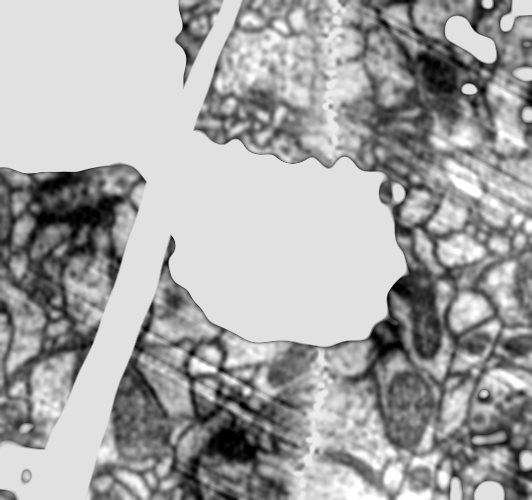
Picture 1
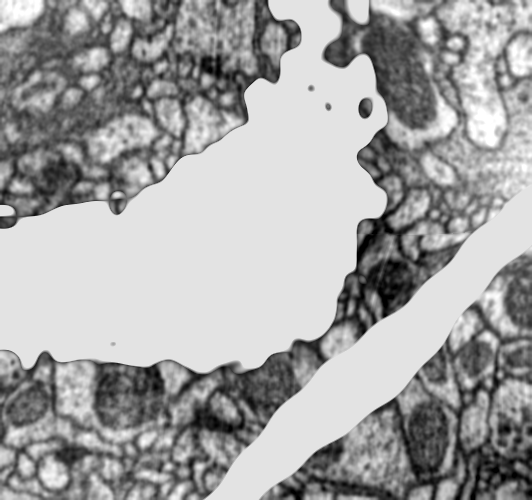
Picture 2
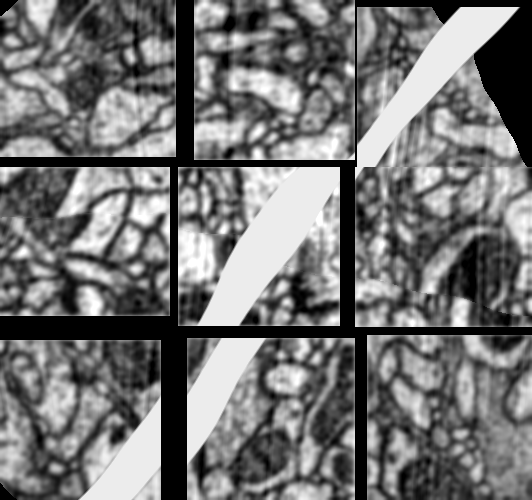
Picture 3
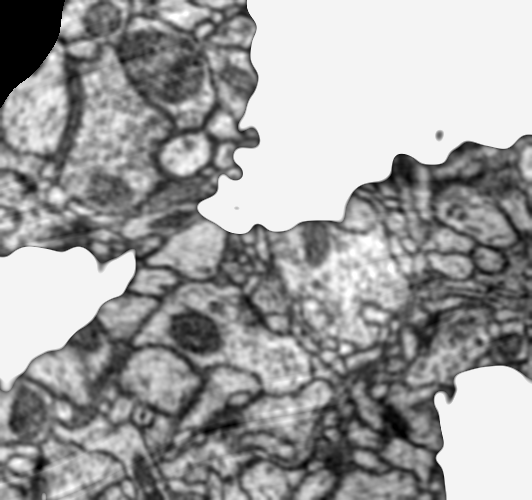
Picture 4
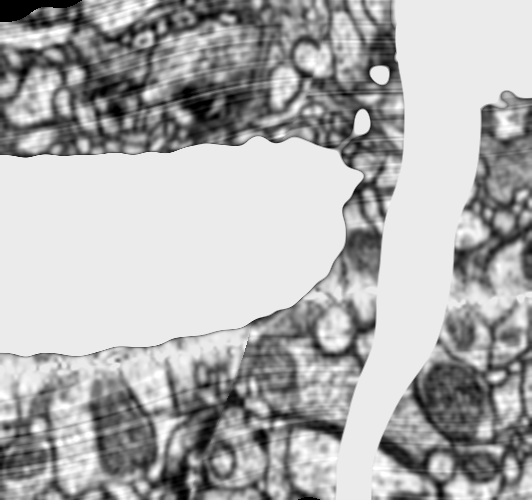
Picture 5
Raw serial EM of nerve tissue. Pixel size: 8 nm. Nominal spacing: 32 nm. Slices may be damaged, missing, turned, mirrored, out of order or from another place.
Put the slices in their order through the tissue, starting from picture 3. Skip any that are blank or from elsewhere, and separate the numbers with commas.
3, 2, 1, 5, 4

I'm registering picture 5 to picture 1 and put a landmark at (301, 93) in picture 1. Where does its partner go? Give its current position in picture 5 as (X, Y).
(243, 85)

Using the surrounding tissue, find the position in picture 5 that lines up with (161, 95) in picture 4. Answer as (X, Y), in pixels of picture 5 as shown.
(426, 389)

